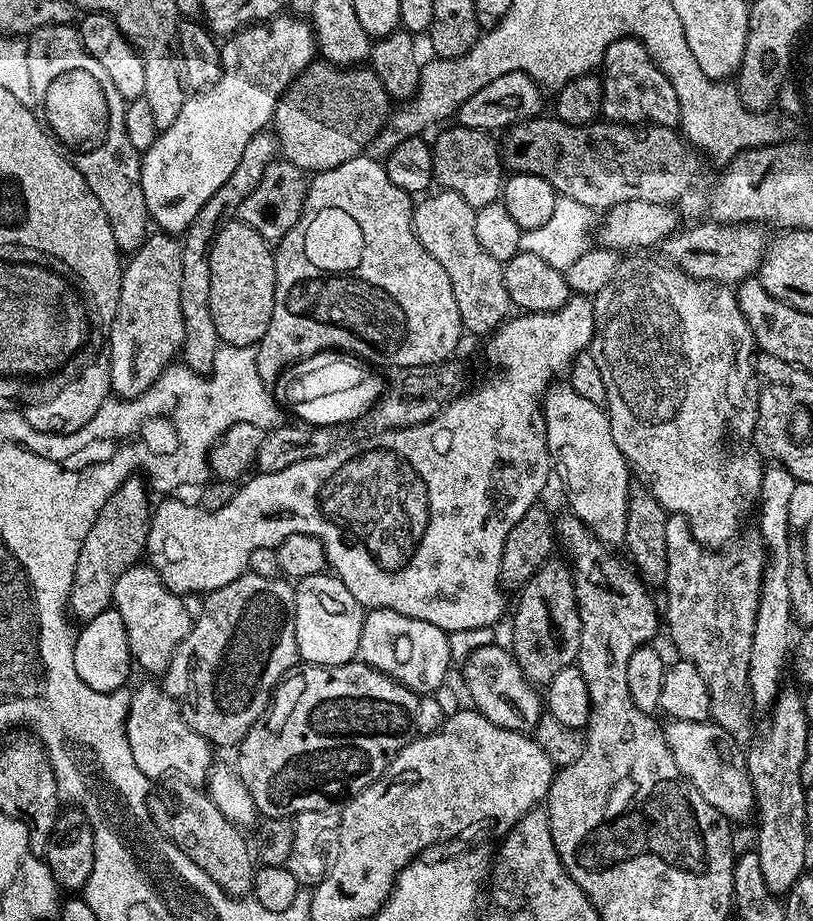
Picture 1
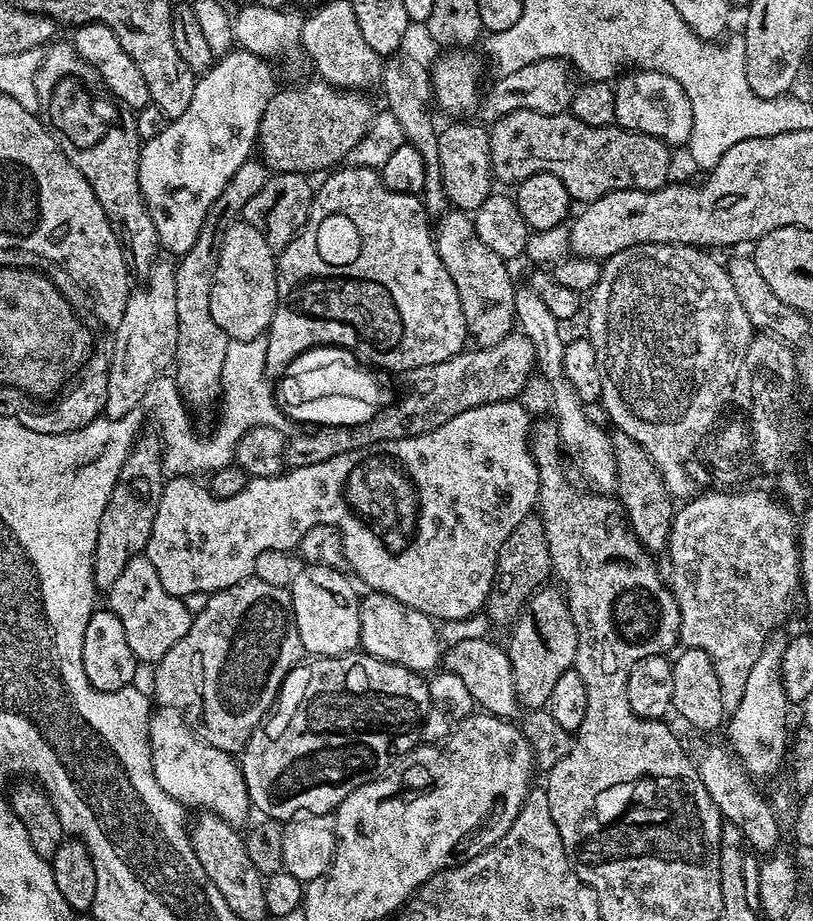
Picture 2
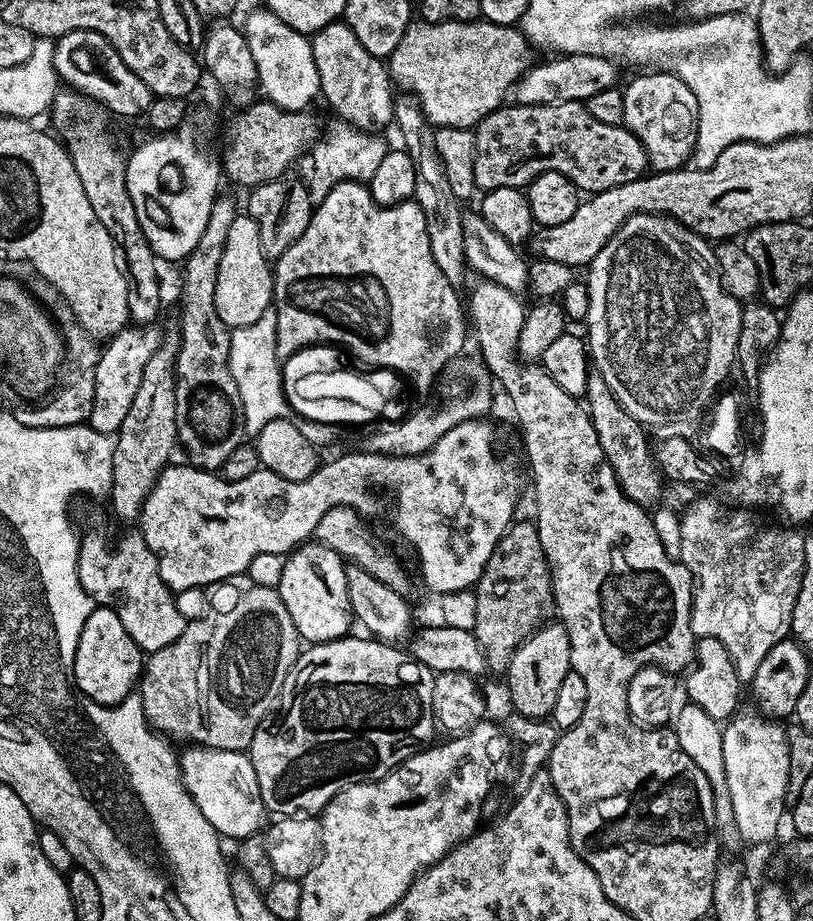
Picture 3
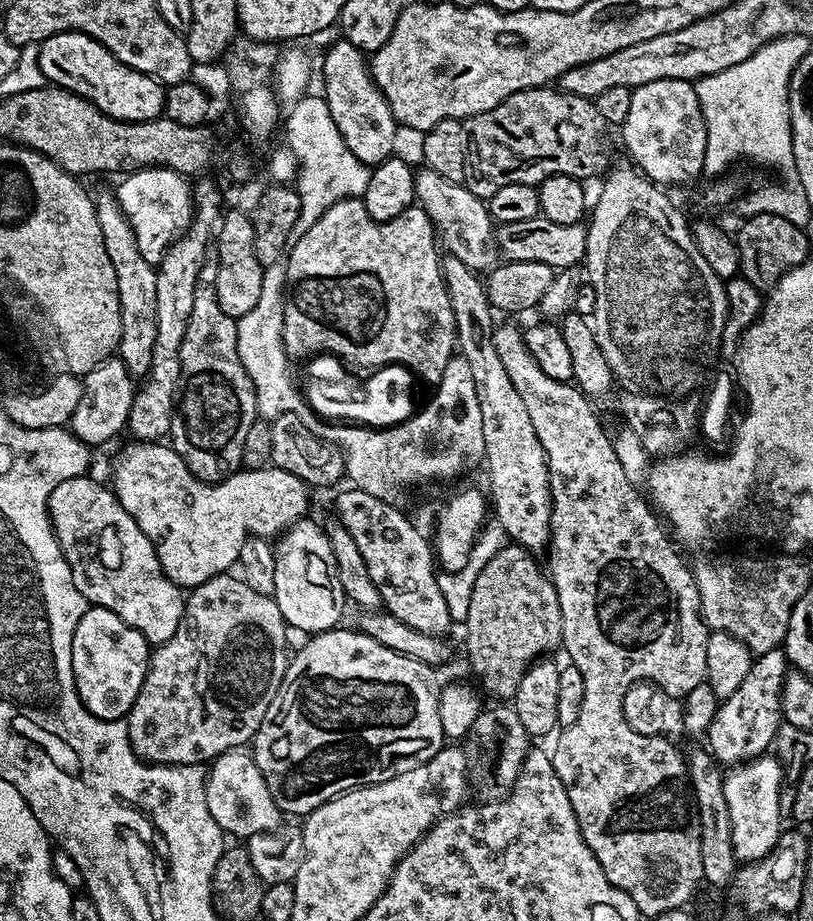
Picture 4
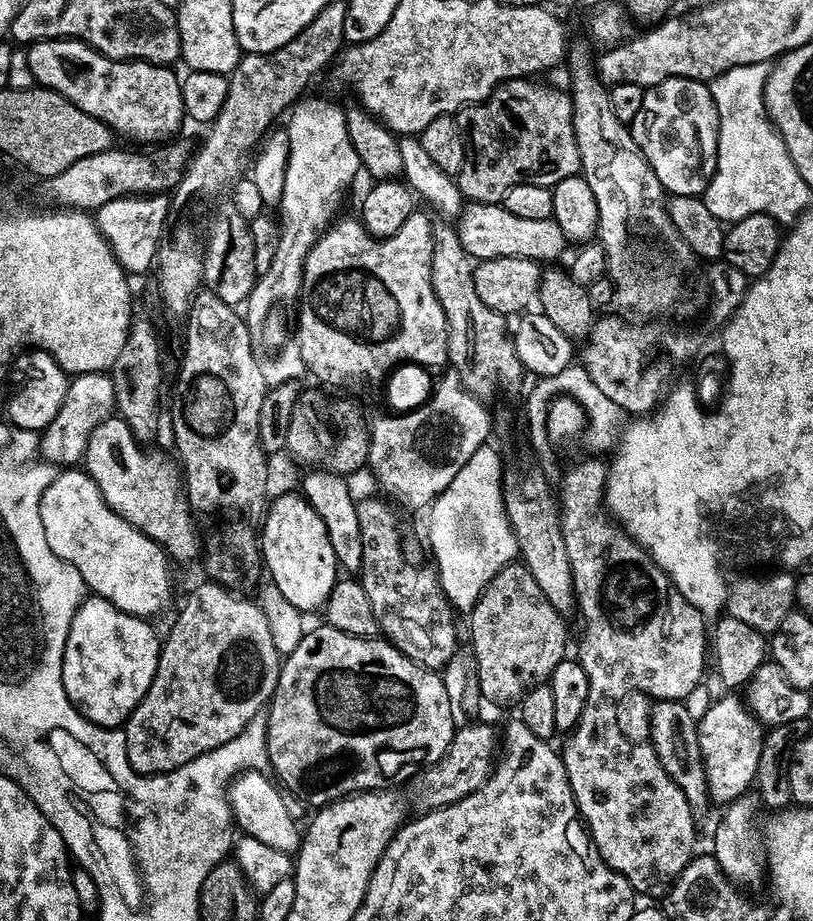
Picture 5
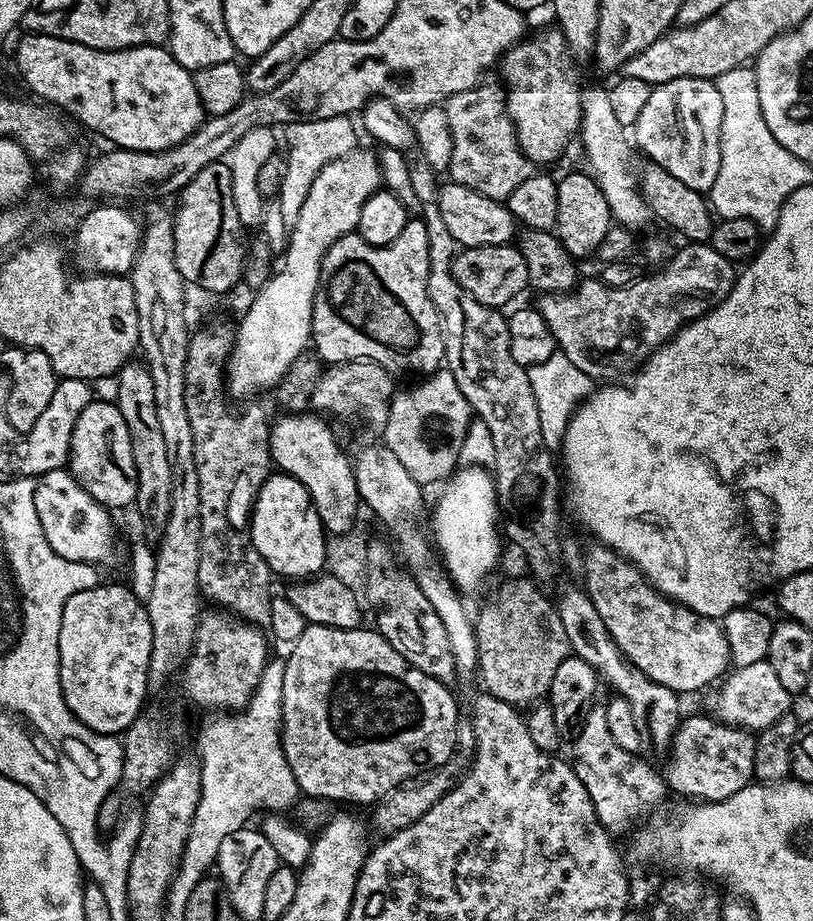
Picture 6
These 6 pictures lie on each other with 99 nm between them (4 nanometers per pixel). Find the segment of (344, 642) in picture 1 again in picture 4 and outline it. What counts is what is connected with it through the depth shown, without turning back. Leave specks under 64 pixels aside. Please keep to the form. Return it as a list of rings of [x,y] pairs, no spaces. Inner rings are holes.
[[[312,518],[299,520],[292,524],[275,541],[274,549],[274,592],[273,597],[281,611],[287,627],[297,628],[304,634],[329,632],[337,627],[344,616],[346,597],[342,590],[342,582],[338,582],[338,566],[334,558],[334,550],[330,550],[327,531],[320,528]]]

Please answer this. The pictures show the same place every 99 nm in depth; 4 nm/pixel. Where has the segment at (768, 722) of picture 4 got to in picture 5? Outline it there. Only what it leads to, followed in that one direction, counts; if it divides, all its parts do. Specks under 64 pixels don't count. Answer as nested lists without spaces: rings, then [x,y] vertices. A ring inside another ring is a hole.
[[[724,694],[721,700],[716,700],[704,713],[699,713],[696,729],[698,730],[698,746],[702,750],[702,766],[706,770],[706,786],[708,795],[720,806],[727,806],[733,800],[752,788],[758,758],[762,758],[762,742],[766,731],[756,713],[748,707],[739,695]]]

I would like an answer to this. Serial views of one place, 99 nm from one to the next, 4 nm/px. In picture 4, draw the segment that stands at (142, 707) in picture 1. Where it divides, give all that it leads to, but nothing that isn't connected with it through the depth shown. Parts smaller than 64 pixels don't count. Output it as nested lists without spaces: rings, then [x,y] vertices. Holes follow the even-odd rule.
[[[233,750],[216,757],[211,761],[205,777],[205,784],[210,814],[227,835],[232,836],[234,834],[241,840],[247,840],[256,833],[273,832],[281,827],[282,813],[280,807],[274,802],[273,795],[270,794],[269,787],[266,786],[265,779],[262,778],[261,771],[257,768],[256,761],[249,753],[242,750]]]

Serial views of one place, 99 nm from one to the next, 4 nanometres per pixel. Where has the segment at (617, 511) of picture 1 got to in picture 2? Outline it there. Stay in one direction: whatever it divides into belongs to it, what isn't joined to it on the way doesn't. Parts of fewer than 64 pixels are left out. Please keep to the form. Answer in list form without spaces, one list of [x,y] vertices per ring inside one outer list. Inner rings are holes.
[[[558,368],[550,378],[549,401],[552,400],[554,408],[553,417],[557,423],[561,449],[563,453],[572,458],[581,478],[587,487],[593,488],[597,493],[611,493],[616,486],[616,462],[611,444],[611,435],[604,432],[596,423],[589,422],[584,411],[583,401],[580,401],[576,391],[570,386],[564,375],[564,368]]]

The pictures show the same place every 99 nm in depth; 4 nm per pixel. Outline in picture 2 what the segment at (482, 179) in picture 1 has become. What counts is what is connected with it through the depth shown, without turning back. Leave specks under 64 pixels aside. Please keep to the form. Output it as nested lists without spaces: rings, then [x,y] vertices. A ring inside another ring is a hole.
[[[452,122],[449,128],[441,127],[438,132],[438,162],[442,168],[442,182],[444,183],[444,199],[453,209],[474,214],[488,196],[493,195],[494,177],[490,162],[490,138],[488,128],[483,123],[464,124],[468,122]]]

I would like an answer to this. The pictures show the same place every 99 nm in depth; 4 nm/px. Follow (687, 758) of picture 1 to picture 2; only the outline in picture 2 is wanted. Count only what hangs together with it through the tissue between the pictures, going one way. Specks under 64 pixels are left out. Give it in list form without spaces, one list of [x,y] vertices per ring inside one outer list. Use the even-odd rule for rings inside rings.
[[[716,744],[708,746],[701,750],[699,756],[696,756],[694,763],[699,770],[699,776],[702,778],[703,785],[706,786],[707,793],[710,794],[710,798],[719,810],[721,817],[733,827],[738,827],[741,830],[745,843],[749,847],[751,845],[755,853],[761,854],[760,852],[762,852],[763,854],[761,855],[764,856],[773,855],[779,849],[777,848],[780,842],[779,817],[771,808],[771,803],[767,800],[767,797],[765,795],[763,797],[758,792],[754,786],[755,781],[741,766],[735,755],[725,745],[722,746]]]

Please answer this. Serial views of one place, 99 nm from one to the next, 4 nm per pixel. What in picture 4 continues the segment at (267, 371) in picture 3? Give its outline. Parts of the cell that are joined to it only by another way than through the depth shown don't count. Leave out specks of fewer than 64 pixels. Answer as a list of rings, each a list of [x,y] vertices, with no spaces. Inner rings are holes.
[[[283,263],[264,269],[262,291],[254,310],[242,314],[236,320],[236,353],[256,391],[256,410],[265,421],[271,422],[282,414],[298,414],[304,424],[316,424],[316,419],[308,416],[311,406],[296,389],[292,381],[292,368],[289,356],[284,353],[284,283],[286,270]]]

